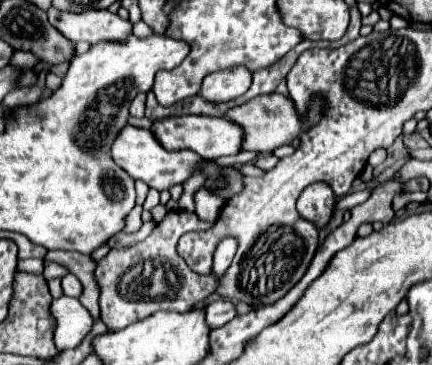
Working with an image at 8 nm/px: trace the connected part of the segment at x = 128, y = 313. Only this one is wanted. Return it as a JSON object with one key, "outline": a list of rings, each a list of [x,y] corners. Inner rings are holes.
{"outline":[[[174,210],[156,224],[146,240],[126,248],[112,248],[98,262],[96,280],[100,284],[100,318],[108,330],[122,330],[158,310],[190,312],[216,290],[216,276],[220,276],[230,266],[238,241],[235,238],[225,238],[219,243],[215,252],[216,268],[209,275],[192,272],[176,250],[182,234],[208,230],[210,226],[214,224],[200,220],[194,212]]]}

